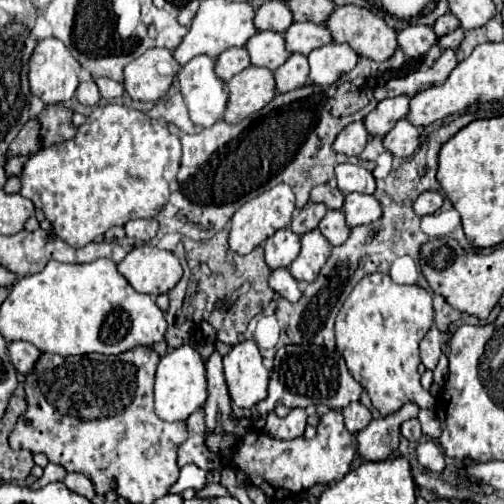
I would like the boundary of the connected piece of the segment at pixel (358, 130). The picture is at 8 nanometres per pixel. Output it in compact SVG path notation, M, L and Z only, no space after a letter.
M353 122L347 128L343 128L343 132L337 136L333 148L339 154L345 156L359 156L363 152L363 148L369 144L371 134L367 132L363 122Z

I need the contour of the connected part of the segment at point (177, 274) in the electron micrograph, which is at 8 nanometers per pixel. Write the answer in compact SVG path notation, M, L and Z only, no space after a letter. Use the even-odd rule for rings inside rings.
M149 244L133 248L117 268L137 292L153 298L173 290L183 276L183 268L173 252Z

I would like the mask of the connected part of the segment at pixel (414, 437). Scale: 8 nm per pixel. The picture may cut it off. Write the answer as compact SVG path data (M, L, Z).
M405 420L405 422L401 424L401 434L403 434L409 442L417 442L417 440L421 440L421 436L423 436L421 424L419 424L417 420Z

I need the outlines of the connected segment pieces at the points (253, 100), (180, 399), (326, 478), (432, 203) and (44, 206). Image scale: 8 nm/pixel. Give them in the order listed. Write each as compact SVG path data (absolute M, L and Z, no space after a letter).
M249 66L235 74L227 82L227 88L231 96L223 120L229 124L237 124L253 112L259 112L277 96L273 72L263 66Z
M187 344L169 350L161 358L155 374L155 414L165 422L187 420L189 414L193 414L205 404L205 400L207 400L207 380L203 358Z
M325 412L317 426L317 436L313 440L293 438L293 440L277 440L265 434L263 430L249 430L243 438L239 438L233 454L223 462L233 470L245 474L251 486L257 486L271 502L289 500L297 494L309 490L315 484L339 482L349 470L355 456L355 434L347 432L343 426L341 412Z
M423 192L423 194L415 200L415 204L413 204L417 216L435 214L441 206L443 206L443 196L441 196L439 192Z
M119 104L97 106L75 138L39 150L31 156L21 174L21 196L41 208L51 222L59 240L73 248L83 248L95 242L113 226L125 226L133 218L153 218L169 200L169 186L177 178L181 164L181 142L167 130L161 120L155 120L139 110Z

